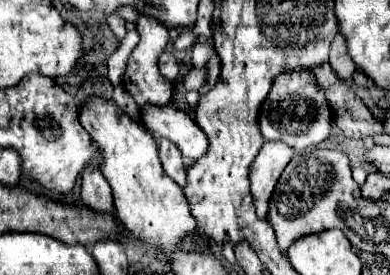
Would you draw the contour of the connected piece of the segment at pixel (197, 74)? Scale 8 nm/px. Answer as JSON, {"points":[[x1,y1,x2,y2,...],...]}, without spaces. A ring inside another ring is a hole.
{"points":[[191,68,191,70,183,76,183,86,187,91,198,91,198,87,205,83,206,70]]}

